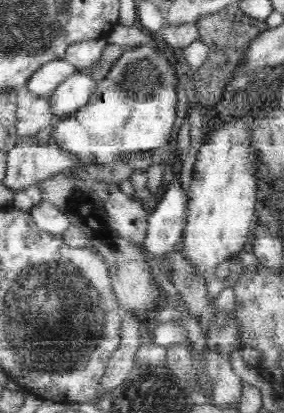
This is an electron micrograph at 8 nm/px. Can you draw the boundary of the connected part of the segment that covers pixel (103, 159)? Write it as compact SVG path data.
M149 44L124 50L119 59L111 66L108 74L98 83L87 105L81 106L74 113L58 116L50 126L58 147L69 152L73 159L84 165L110 165L118 162L123 155L157 150L165 147L173 131L177 117L177 89L179 87L174 62L155 46Z

